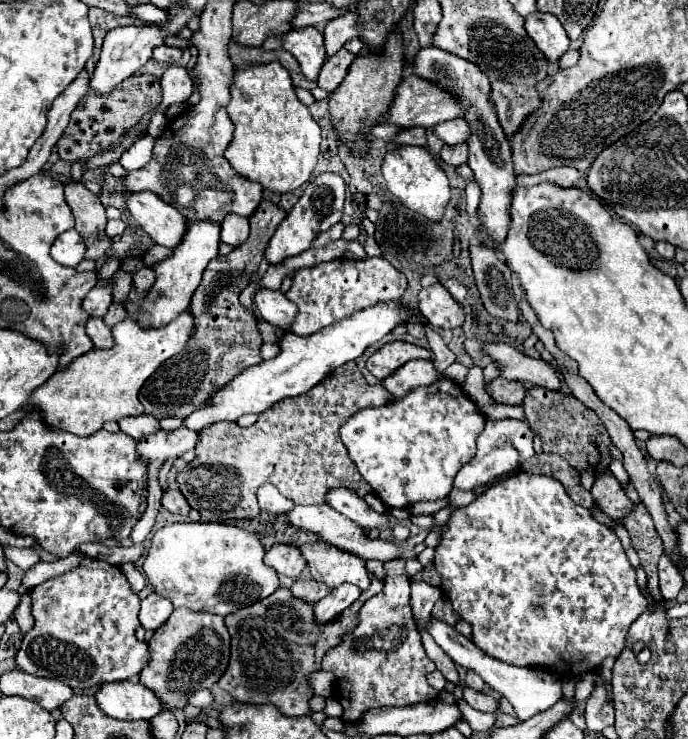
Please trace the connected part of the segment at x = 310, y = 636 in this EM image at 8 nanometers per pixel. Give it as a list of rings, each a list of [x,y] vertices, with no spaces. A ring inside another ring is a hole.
[[[370,575],[370,587],[364,591],[358,601],[354,601],[348,609],[344,609],[338,619],[332,619],[324,627],[314,627],[312,605],[304,605],[304,601],[296,601],[288,589],[276,589],[268,599],[258,601],[250,607],[244,607],[226,617],[226,627],[232,637],[232,655],[224,677],[218,685],[228,691],[240,703],[266,705],[272,703],[284,715],[308,715],[308,701],[312,697],[308,689],[308,675],[316,671],[328,647],[340,641],[346,629],[356,625],[356,613],[362,603],[376,593],[380,593],[384,581],[376,575]]]

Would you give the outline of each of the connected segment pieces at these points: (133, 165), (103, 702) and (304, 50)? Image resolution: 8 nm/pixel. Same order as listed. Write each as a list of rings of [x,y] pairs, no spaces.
[[[142,137],[142,139],[138,139],[128,151],[122,153],[120,165],[122,165],[128,173],[140,169],[142,165],[146,165],[146,163],[150,161],[152,147],[154,147],[154,137]]]
[[[132,681],[104,683],[96,693],[98,707],[114,719],[142,717],[152,719],[162,711],[160,699],[144,685]]]
[[[316,27],[292,29],[280,37],[270,37],[262,49],[286,49],[300,63],[300,69],[308,81],[316,81],[324,65],[324,37]]]

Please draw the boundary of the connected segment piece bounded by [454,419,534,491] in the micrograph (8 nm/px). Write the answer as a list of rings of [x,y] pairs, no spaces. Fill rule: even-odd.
[[[500,419],[500,421],[488,421],[484,433],[480,433],[478,437],[478,453],[476,457],[464,465],[456,479],[454,479],[454,489],[460,491],[472,491],[488,481],[492,481],[494,477],[500,477],[516,467],[520,467],[526,459],[534,457],[534,447],[532,447],[532,429],[526,421],[518,421],[518,419]]]

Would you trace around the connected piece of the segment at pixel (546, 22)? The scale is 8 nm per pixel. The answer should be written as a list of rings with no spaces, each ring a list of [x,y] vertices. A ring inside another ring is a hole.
[[[540,11],[530,13],[526,17],[524,27],[550,63],[556,63],[560,55],[566,53],[570,47],[570,39],[564,33],[562,23],[552,13],[540,13]]]

